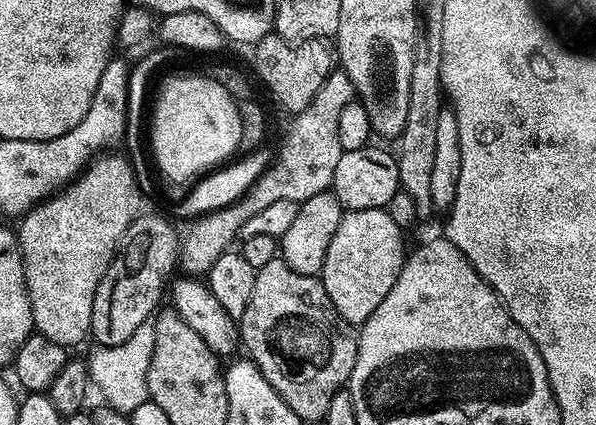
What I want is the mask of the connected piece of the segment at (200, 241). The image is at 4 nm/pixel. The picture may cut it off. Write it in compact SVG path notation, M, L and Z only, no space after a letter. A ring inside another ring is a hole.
M343 69L333 70L328 80L322 85L322 89L318 89L318 93L314 93L314 101L310 101L310 105L306 105L306 109L295 112L292 124L288 127L288 132L284 135L284 144L275 152L271 166L257 177L256 182L243 195L239 201L226 205L224 208L218 208L197 218L192 228L188 232L183 232L182 242L179 244L178 267L185 276L188 277L204 277L214 265L214 261L218 261L218 257L222 257L222 253L229 250L237 242L242 225L246 225L246 221L250 221L250 217L262 213L262 209L266 209L273 201L294 201L295 203L305 203L310 197L316 195L316 155L320 155L320 159L332 159L332 119L338 119L336 111L342 113L342 109L347 103L353 102L354 92L352 82L348 79L348 74Z

